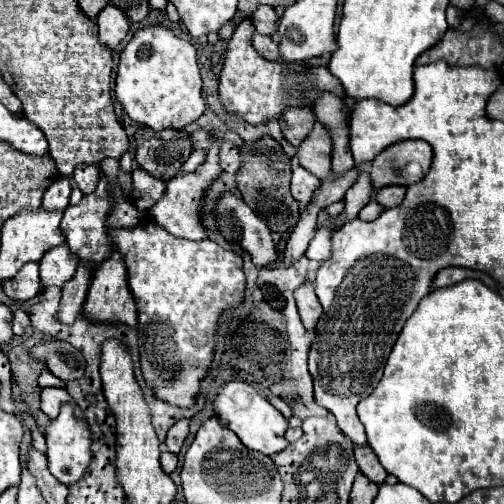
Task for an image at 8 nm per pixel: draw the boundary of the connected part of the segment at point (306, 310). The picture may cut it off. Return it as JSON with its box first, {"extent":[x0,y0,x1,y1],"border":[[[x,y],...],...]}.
{"extent":[294,282,322,330],"border":[[[310,282],[302,284],[294,292],[294,298],[296,298],[296,306],[298,306],[298,312],[300,312],[304,328],[306,330],[314,330],[316,322],[320,318],[320,312],[322,312],[322,306],[320,306],[316,294],[314,294],[314,286]]]}

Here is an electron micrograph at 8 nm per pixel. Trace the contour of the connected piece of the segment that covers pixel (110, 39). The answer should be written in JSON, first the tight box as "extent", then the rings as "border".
{"extent":[96,4,130,50],"border":[[[108,4],[96,18],[98,24],[98,38],[102,44],[106,44],[110,50],[116,50],[116,46],[124,40],[124,36],[128,34],[130,22],[128,18],[120,12],[120,8]]]}

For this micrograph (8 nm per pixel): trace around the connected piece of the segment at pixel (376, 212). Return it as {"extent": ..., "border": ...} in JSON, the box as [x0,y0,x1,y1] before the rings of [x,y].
{"extent":[358,200,384,222],"border":[[[372,200],[372,202],[368,202],[368,204],[362,208],[362,212],[358,214],[358,218],[360,218],[360,220],[370,222],[370,220],[376,220],[382,212],[384,212],[384,208],[382,208],[376,200]]]}

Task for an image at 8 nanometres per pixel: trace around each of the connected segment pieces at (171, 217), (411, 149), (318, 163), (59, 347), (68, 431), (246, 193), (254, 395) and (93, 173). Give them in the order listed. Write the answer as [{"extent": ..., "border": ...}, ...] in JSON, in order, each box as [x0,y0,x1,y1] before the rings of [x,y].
[{"extent":[150,128,222,240],"border":[[[200,128],[200,130],[192,132],[190,138],[192,138],[192,146],[194,148],[202,148],[206,152],[206,160],[192,174],[168,180],[164,196],[156,202],[156,206],[150,208],[150,214],[152,214],[152,218],[160,226],[164,226],[174,236],[188,238],[188,240],[204,240],[204,238],[208,238],[208,232],[206,232],[206,228],[204,228],[204,224],[200,220],[200,210],[202,210],[202,202],[204,202],[206,190],[210,188],[210,184],[214,182],[214,178],[218,178],[222,174],[220,158],[218,158],[218,154],[220,154],[220,142],[216,140],[214,130],[208,130],[208,128]]]},{"extent":[370,140,432,190],"border":[[[404,140],[392,144],[372,160],[370,174],[372,174],[374,190],[390,184],[398,184],[398,186],[416,184],[422,178],[410,178],[406,174],[408,166],[418,164],[422,176],[426,176],[430,162],[432,162],[432,146],[428,146],[424,140]]]},{"extent":[298,122,332,180],"border":[[[316,122],[308,140],[298,148],[298,162],[320,180],[330,176],[332,158],[332,136],[324,124]]]},{"extent":[32,340,86,382],"border":[[[60,340],[40,342],[32,350],[32,356],[44,360],[48,364],[48,370],[64,382],[78,380],[86,372],[84,356],[68,342],[60,342]]]},{"extent":[44,406,92,486],"border":[[[64,406],[60,410],[58,418],[50,422],[50,426],[46,428],[44,434],[46,434],[46,444],[48,444],[48,468],[50,468],[50,472],[56,476],[58,482],[62,482],[66,486],[76,484],[84,476],[84,472],[92,460],[92,452],[90,452],[92,436],[90,436],[88,424],[82,420],[76,420],[72,406]]]},{"extent":[236,138,300,234],"border":[[[264,138],[252,144],[252,148],[242,148],[242,168],[236,176],[236,182],[242,200],[256,212],[258,218],[262,218],[268,224],[272,232],[284,234],[296,226],[300,218],[300,206],[290,194],[290,158],[276,140]]]},{"extent":[214,382,288,456],"border":[[[228,382],[218,392],[214,404],[216,404],[216,414],[220,422],[226,428],[230,428],[246,448],[272,456],[282,452],[288,446],[288,440],[284,438],[284,432],[288,430],[288,420],[246,382]]]},{"extent":[72,164,98,194],"border":[[[80,164],[80,168],[74,170],[72,174],[76,186],[82,190],[82,194],[90,194],[96,190],[96,184],[98,184],[98,168],[92,166],[92,164]]]}]

